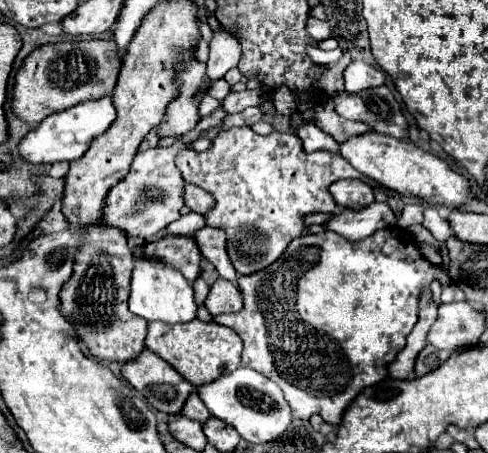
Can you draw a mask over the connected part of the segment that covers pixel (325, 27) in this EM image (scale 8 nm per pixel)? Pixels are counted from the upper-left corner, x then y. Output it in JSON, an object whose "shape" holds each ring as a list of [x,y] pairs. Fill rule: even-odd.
{"shape":[[[313,16],[307,20],[307,32],[309,32],[309,36],[311,36],[313,40],[317,40],[317,42],[331,36],[329,24],[327,24],[327,22],[321,22],[321,20],[313,18]]]}

